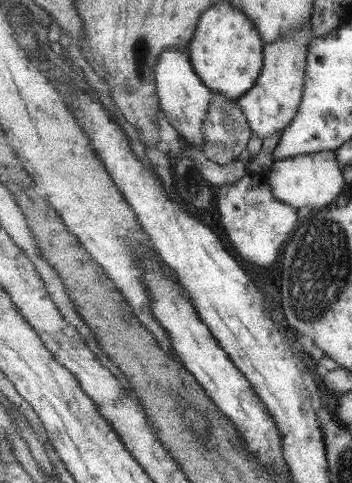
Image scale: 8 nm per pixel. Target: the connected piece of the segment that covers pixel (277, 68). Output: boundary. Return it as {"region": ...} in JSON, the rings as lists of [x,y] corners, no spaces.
{"region":[[[312,20],[298,32],[284,36],[279,42],[264,46],[264,70],[255,87],[238,99],[254,134],[265,140],[282,134],[291,126],[300,111],[304,95],[306,70],[308,67],[308,46],[313,39]]]}

